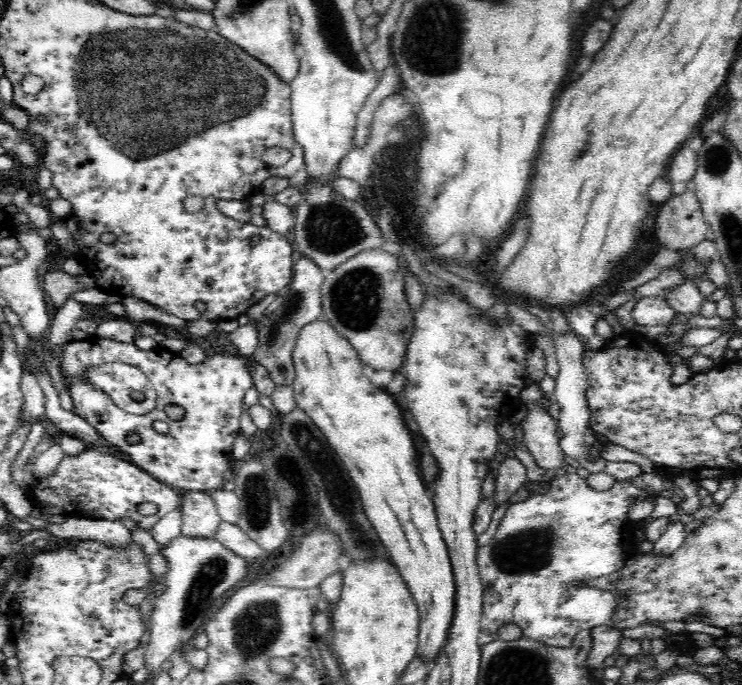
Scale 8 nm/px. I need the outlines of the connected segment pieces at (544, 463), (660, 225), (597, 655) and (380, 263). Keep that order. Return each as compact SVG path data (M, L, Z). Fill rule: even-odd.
M530 404L529 411L522 421L522 446L530 451L540 468L564 468L564 453L559 446L556 420L541 405Z
M692 185L688 186L684 194L672 196L663 203L655 217L655 233L658 241L664 246L676 251L698 246L702 240L706 240L711 236L709 224L705 222L702 216L702 209L700 208L700 203L696 198L695 189Z
M604 624L591 628L592 648L587 658L587 666L591 669L600 669L603 667L604 660L616 652L620 640L622 640L621 631L612 624Z
M368 249L355 254L352 258L337 266L325 277L321 286L324 320L336 330L350 345L354 346L360 358L370 364L374 370L399 370L405 361L406 349L414 334L414 312L408 305L405 293L405 276L398 267L397 258L382 249Z

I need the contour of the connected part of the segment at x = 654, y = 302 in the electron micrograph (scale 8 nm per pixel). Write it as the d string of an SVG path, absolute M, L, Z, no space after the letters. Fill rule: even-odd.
M646 297L636 302L632 317L640 326L670 327L678 313L674 311L664 297Z

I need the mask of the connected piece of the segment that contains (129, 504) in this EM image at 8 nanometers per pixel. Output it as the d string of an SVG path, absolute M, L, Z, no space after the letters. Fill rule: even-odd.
M86 448L83 452L80 452L80 454L76 454L76 456L66 456L66 454L64 454L64 457L53 474L43 478L34 476L32 480L33 482L30 484L27 492L33 504L40 504L40 506L45 506L46 508L48 508L48 506L50 508L57 508L60 512L67 514L68 517L84 517L84 514L89 514L90 518L122 522L132 527L148 530L148 532L151 532L152 526L154 526L160 518L164 518L166 514L176 510L178 506L181 506L180 496L178 496L173 489L168 487L168 485L164 485L159 480L156 480L151 474L148 474L134 463L118 460L116 456L106 454L98 448ZM142 502L153 502L156 504L158 507L157 513L148 516L138 513L137 508Z

